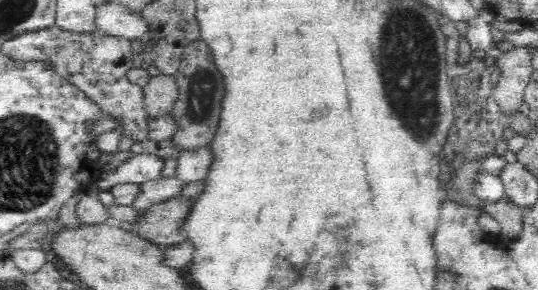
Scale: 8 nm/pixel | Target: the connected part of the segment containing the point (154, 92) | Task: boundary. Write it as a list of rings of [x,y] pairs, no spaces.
[[[174,75],[152,76],[143,87],[144,107],[150,118],[170,114],[179,89]]]

